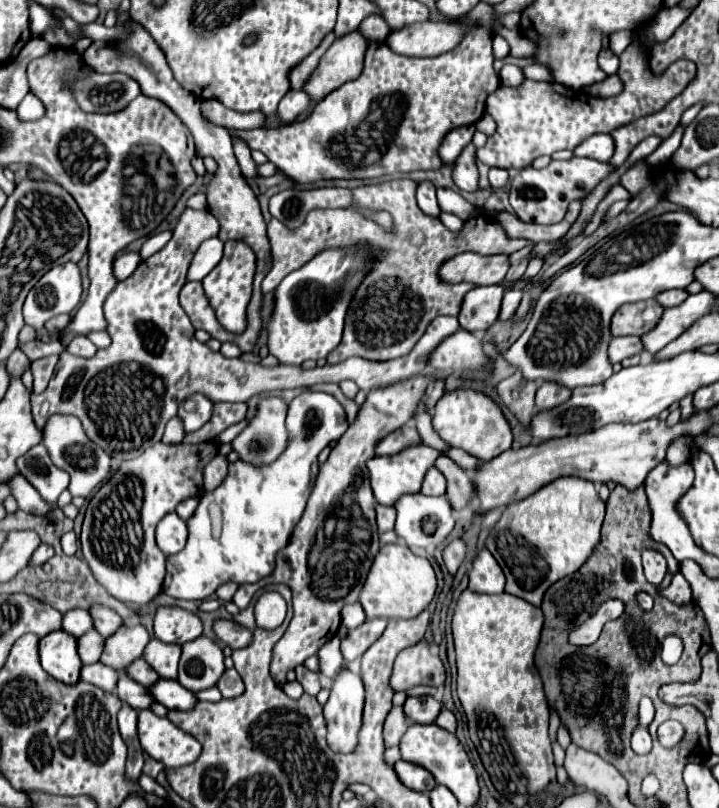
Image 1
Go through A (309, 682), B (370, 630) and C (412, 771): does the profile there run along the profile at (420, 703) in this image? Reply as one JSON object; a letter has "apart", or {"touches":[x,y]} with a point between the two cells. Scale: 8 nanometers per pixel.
{"A":"apart","B":"apart","C":"apart"}

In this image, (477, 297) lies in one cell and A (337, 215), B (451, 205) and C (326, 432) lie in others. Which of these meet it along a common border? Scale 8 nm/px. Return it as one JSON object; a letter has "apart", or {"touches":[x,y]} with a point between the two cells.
{"A":{"touches":[462,299]},"B":"apart","C":"apart"}

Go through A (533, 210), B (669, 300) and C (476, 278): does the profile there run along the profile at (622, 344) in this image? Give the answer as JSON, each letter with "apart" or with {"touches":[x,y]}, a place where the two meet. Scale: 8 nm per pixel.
{"A":"apart","B":"apart","C":"apart"}

